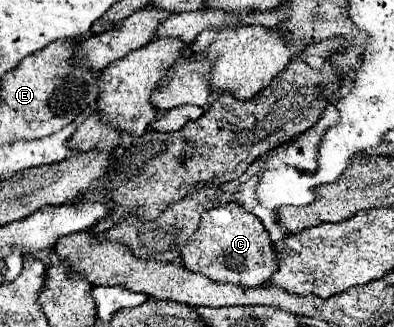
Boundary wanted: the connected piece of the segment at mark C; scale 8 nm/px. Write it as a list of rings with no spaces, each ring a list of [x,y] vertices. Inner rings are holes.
[[[226,202],[202,214],[198,230],[192,240],[180,250],[182,266],[212,278],[214,282],[228,282],[244,288],[256,288],[270,280],[276,272],[278,256],[272,250],[272,240],[264,224],[244,210],[238,202]]]

